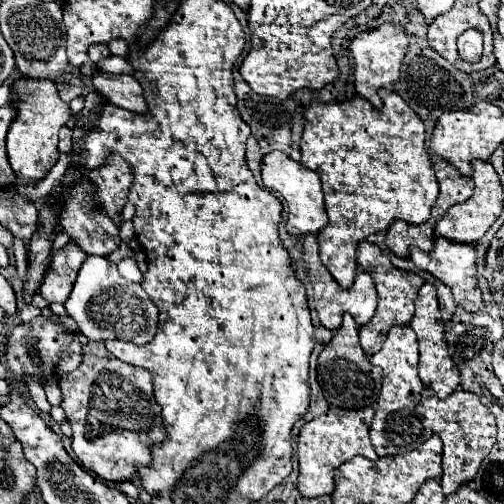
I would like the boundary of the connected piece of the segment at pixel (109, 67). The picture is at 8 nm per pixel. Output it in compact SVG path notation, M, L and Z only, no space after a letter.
M110 55L110 57L102 59L102 61L98 61L96 67L102 67L104 73L112 73L112 75L132 73L132 67L130 67L130 63L128 63L126 57L114 57L114 55Z

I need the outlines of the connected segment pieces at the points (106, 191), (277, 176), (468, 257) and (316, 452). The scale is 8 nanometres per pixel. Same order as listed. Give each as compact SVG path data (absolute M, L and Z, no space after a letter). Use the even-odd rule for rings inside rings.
M110 155L108 165L88 173L92 183L98 187L98 203L114 219L122 223L120 211L128 201L128 189L132 185L132 169L120 155Z
M272 151L272 153L264 155L262 165L260 165L260 173L262 173L264 187L268 191L280 193L288 203L286 229L288 229L290 235L318 233L328 223L328 217L326 217L326 211L324 211L324 199L322 199L322 183L320 183L318 173L314 173L312 169L306 169L304 165L290 159L282 151Z
M438 237L434 241L434 249L430 253L424 253L416 247L410 249L410 259L414 261L414 265L418 269L424 269L428 273L432 273L436 279L440 279L444 285L448 285L452 289L454 301L464 307L466 311L478 311L480 309L480 289L478 289L478 277L476 277L476 251L472 245L466 243L452 243L444 237Z
M340 409L340 415L334 411L328 411L308 423L300 429L298 435L298 463L300 463L300 475L298 475L298 491L302 497L322 497L330 495L334 491L332 483L332 469L342 465L344 461L352 459L354 455L362 455L370 461L376 461L378 455L370 443L368 429L374 417L374 409L356 409L356 411L346 411Z

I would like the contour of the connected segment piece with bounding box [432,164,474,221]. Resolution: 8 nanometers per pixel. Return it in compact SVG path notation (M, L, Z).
M450 164L443 169L437 169L435 176L438 185L440 185L440 194L438 195L438 201L432 207L432 221L442 219L448 207L452 207L460 201L466 201L468 197L472 197L474 191L472 179L460 175L460 172Z

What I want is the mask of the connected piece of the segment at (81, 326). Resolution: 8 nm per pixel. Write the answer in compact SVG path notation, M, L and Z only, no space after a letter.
M86 257L80 267L74 289L64 305L68 309L68 315L78 323L78 331L92 341L122 339L132 341L136 345L144 345L156 335L156 305L150 301L150 297L142 291L140 285L134 285L120 277L116 263L110 263L108 257Z

